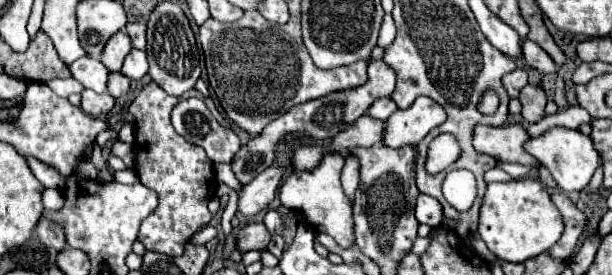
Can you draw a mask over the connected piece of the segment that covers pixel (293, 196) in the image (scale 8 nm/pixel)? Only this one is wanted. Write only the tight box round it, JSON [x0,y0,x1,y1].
[279,155,355,249]

